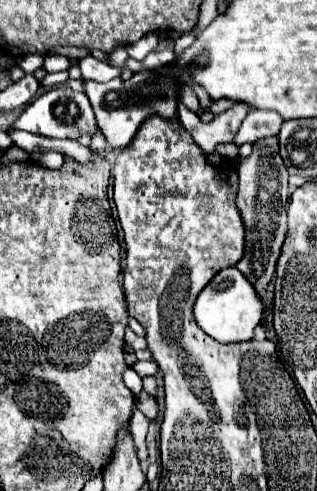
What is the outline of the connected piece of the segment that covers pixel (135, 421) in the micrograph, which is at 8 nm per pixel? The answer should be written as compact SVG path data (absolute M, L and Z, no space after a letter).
M134 409L134 415L130 419L130 429L138 445L138 459L146 461L148 459L148 449L146 449L146 435L148 432L148 419L140 413L139 409Z

